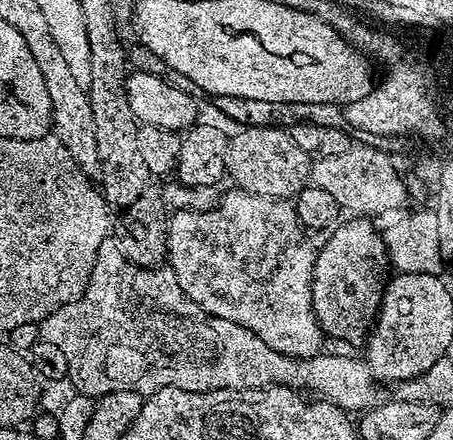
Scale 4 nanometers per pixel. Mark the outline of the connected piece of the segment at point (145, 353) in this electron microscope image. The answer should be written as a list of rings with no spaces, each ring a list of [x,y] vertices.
[[[107,237],[103,245],[99,245],[91,277],[80,297],[55,309],[55,313],[41,320],[40,340],[60,348],[67,357],[67,379],[73,382],[72,390],[78,395],[89,395],[94,401],[102,395],[122,393],[148,397],[168,387],[188,391],[291,387],[300,392],[314,391],[314,396],[328,399],[346,413],[361,413],[374,406],[379,399],[373,392],[375,380],[362,358],[322,353],[310,359],[296,359],[275,353],[275,349],[271,349],[267,341],[259,341],[251,329],[243,329],[243,325],[235,325],[235,321],[223,321],[223,317],[215,317],[195,305],[195,301],[183,293],[172,267],[137,267],[126,257],[120,243],[113,237]]]

